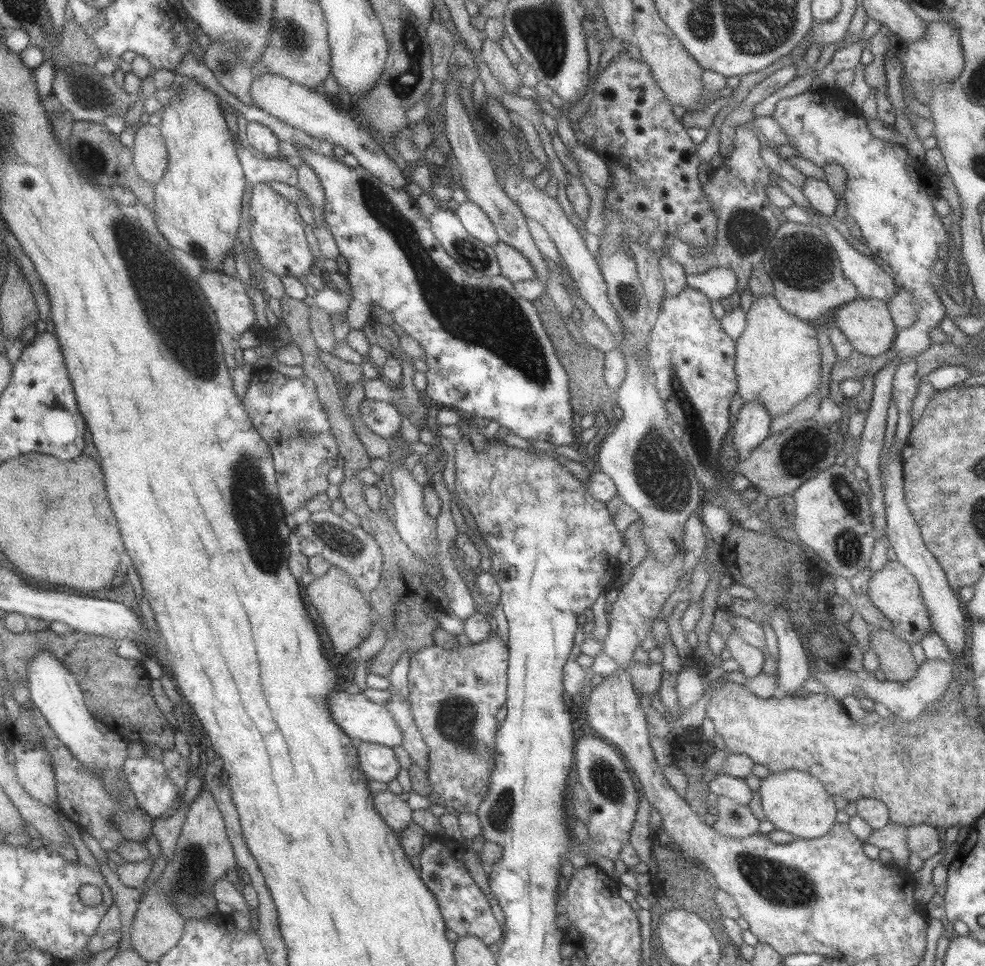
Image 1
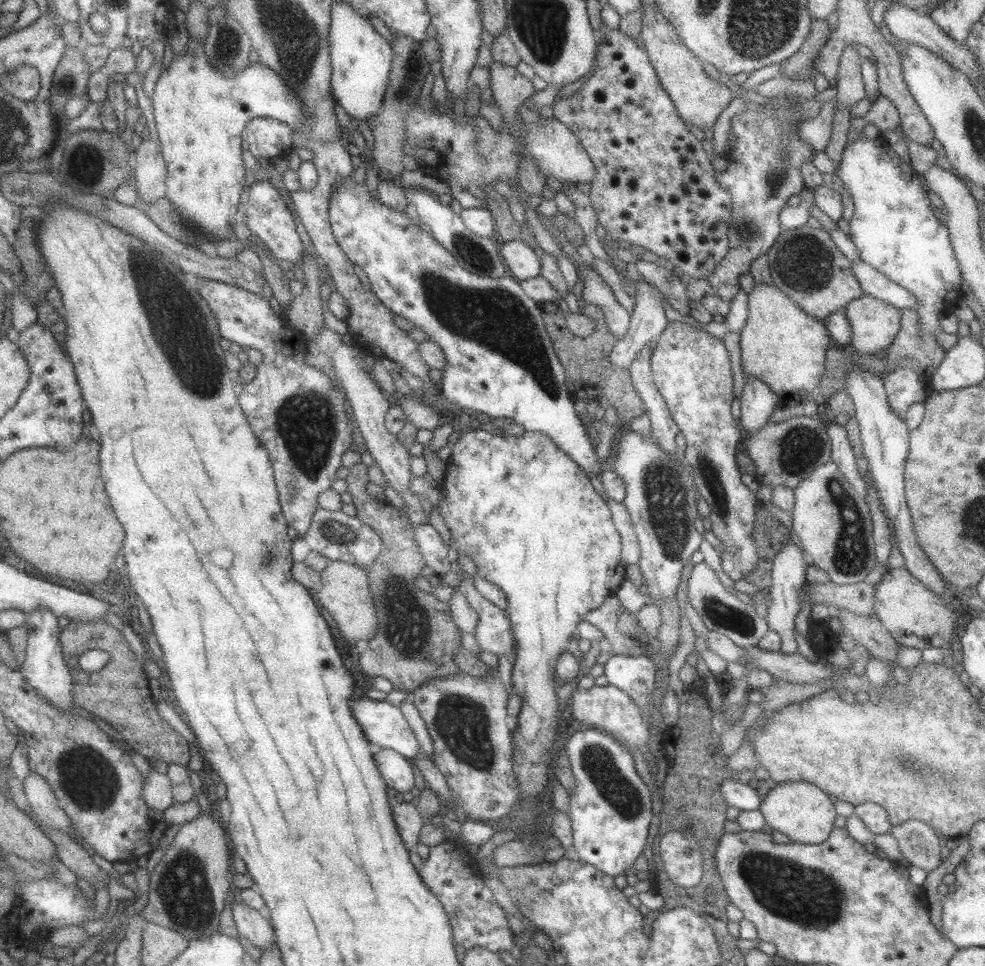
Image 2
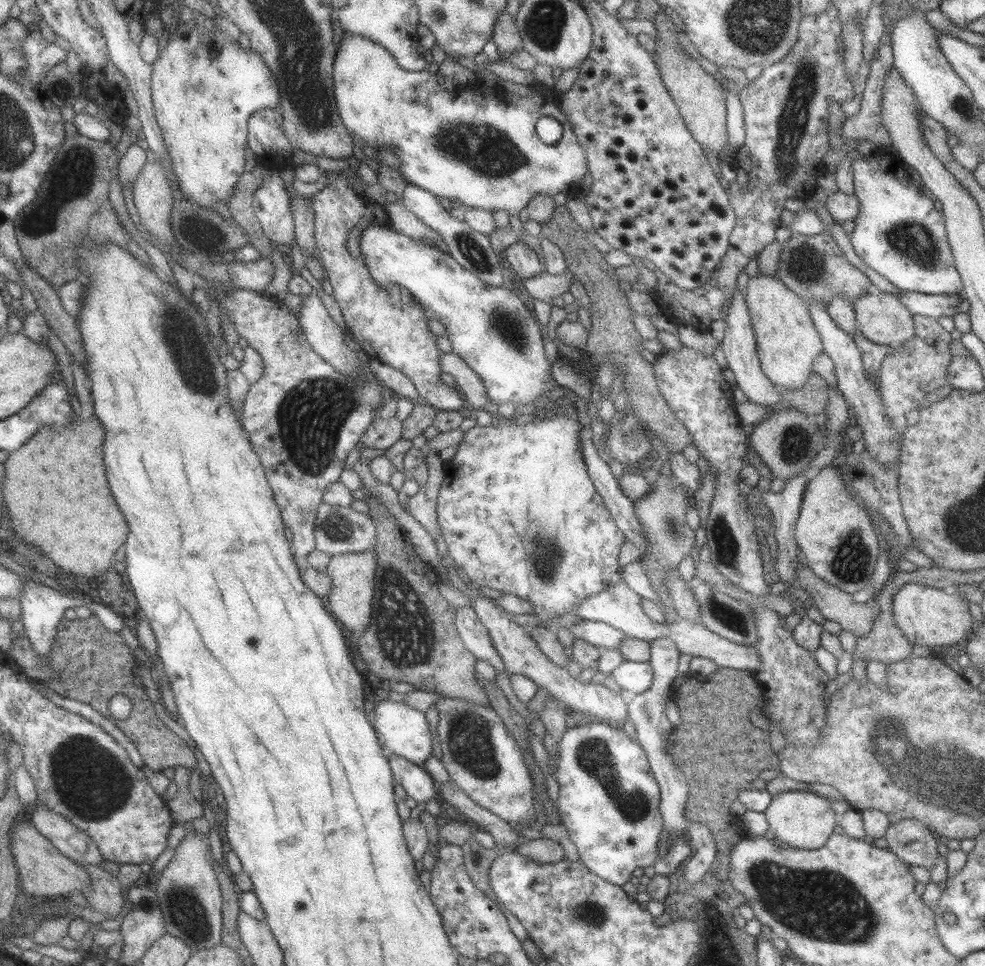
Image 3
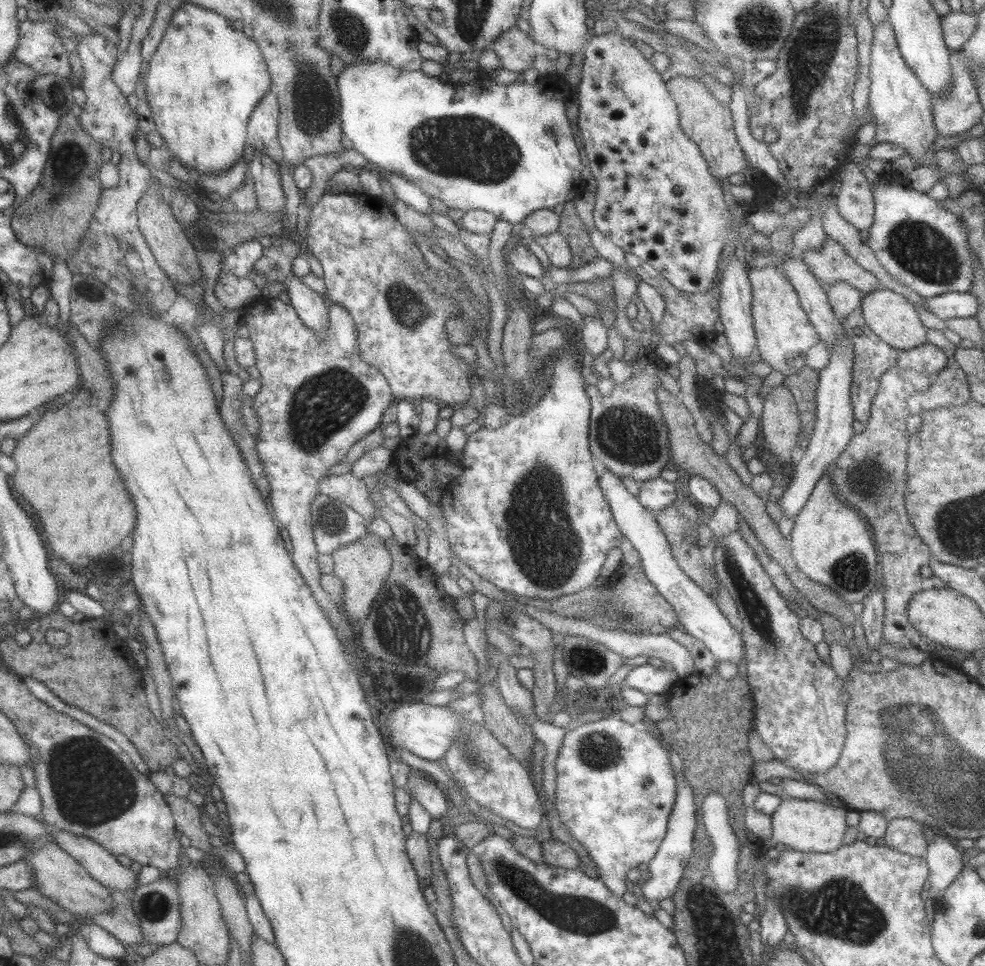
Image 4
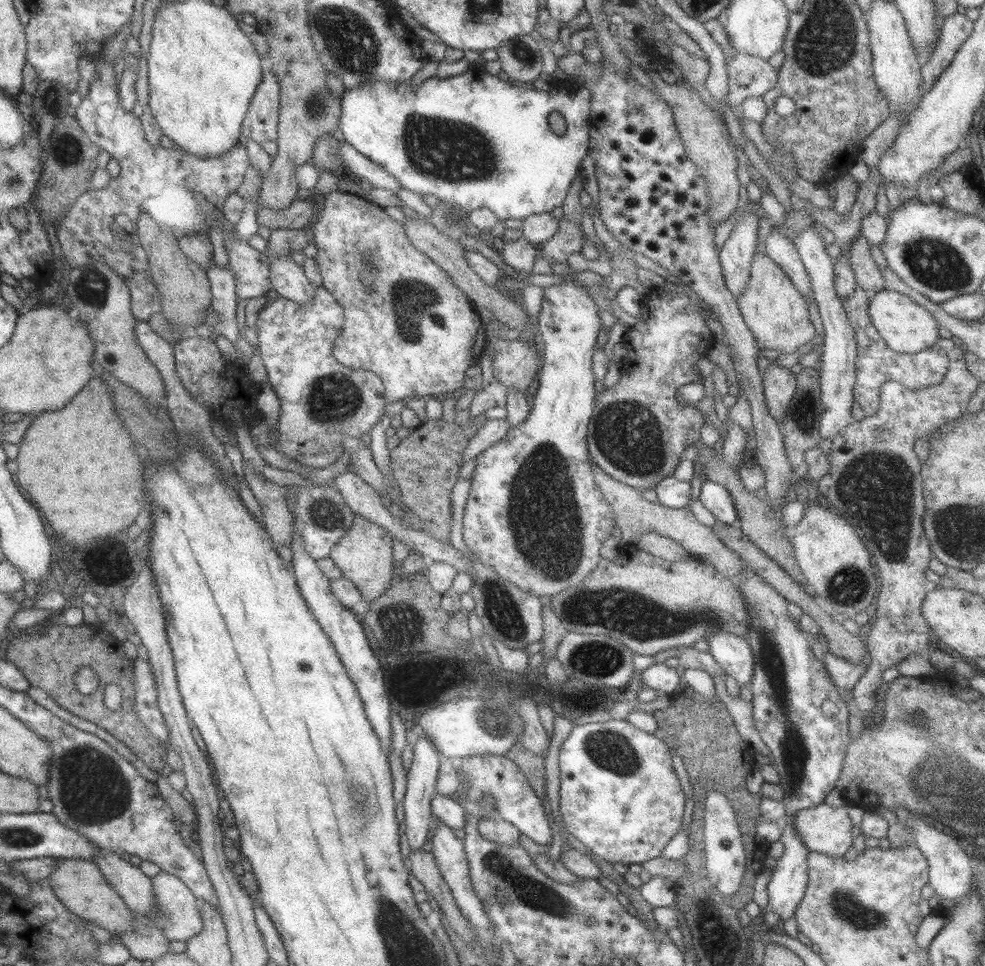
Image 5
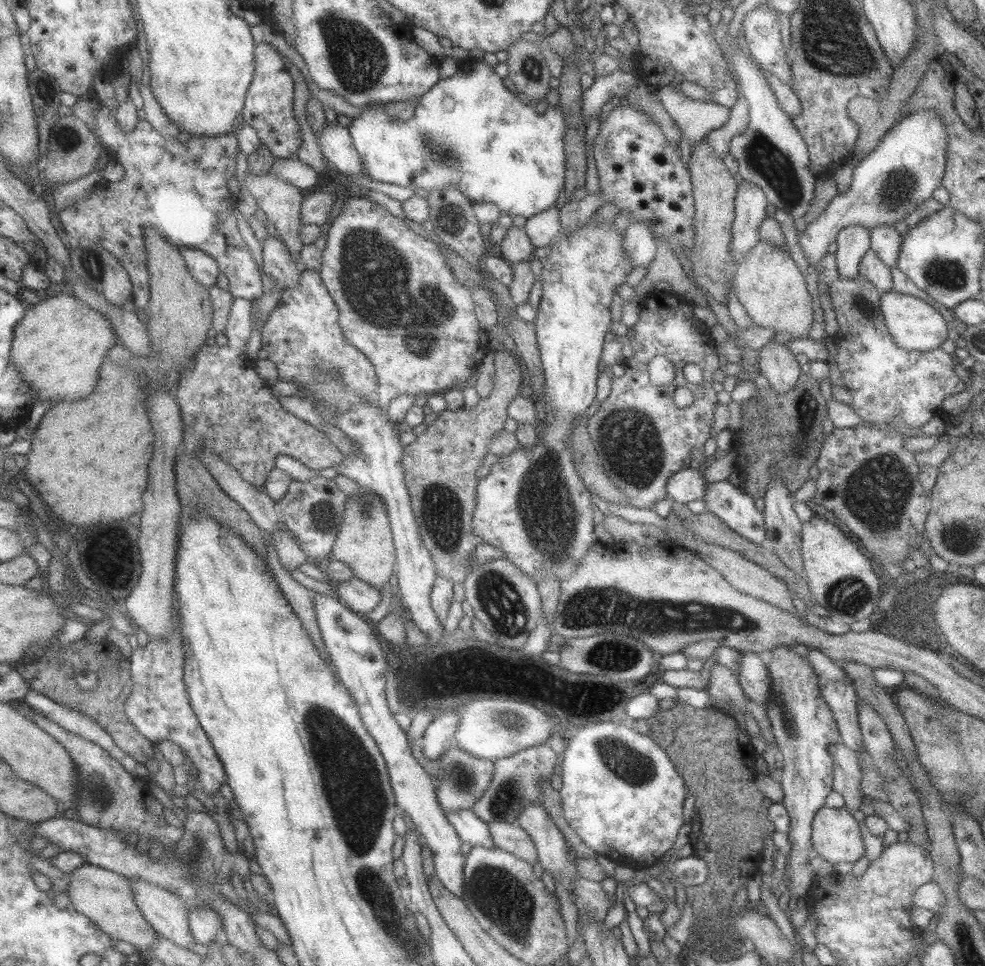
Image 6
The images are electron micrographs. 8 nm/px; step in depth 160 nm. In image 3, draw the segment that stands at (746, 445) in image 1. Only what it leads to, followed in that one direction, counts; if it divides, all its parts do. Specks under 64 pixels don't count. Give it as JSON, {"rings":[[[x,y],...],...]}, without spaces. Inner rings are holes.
{"rings":[[[736,288],[730,300],[728,313],[723,318],[725,327],[720,347],[724,352],[727,368],[734,374],[735,386],[743,392],[747,401],[765,408],[780,406],[780,403],[783,401],[782,396],[775,390],[772,382],[769,382],[769,379],[760,369],[756,353],[755,335],[753,335],[753,329],[750,325],[749,313],[744,298],[745,294],[742,294],[742,292],[739,292],[738,288]]]}

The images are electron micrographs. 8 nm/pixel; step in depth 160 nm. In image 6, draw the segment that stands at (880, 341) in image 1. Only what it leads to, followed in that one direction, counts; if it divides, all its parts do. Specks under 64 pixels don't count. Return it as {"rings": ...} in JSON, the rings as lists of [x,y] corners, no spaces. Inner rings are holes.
{"rings":[[[893,290],[880,294],[879,310],[893,343],[907,352],[933,350],[947,340],[947,328],[949,326],[943,317],[923,299]]]}

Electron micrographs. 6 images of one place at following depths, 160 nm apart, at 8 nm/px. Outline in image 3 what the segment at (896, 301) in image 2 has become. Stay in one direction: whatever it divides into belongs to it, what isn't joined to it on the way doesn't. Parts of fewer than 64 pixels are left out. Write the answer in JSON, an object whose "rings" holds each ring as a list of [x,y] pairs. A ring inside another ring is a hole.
{"rings":[[[899,291],[894,297],[913,315],[934,318],[941,321],[943,316],[953,318],[955,313],[968,312],[969,301],[962,294],[921,294],[920,292]]]}

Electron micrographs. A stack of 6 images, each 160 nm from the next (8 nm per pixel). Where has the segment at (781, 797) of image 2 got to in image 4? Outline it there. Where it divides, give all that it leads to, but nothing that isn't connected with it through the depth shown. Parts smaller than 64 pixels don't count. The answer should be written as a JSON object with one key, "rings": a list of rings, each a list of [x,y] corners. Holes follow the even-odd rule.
{"rings":[[[782,797],[777,808],[770,814],[772,832],[765,842],[765,848],[775,844],[784,844],[786,848],[799,852],[826,853],[837,850],[837,847],[842,845],[841,839],[847,830],[846,811],[845,806],[837,808],[814,800]]]}

